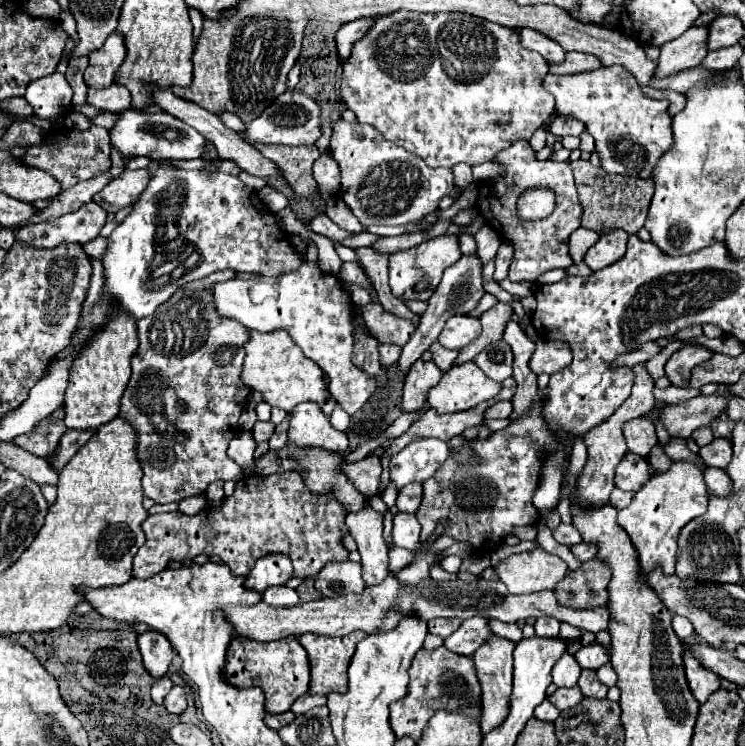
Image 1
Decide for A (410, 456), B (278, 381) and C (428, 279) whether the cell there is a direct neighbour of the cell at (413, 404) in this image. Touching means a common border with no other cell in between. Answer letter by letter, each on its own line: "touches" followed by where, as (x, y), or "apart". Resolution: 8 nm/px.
A: apart
B: apart
C: apart

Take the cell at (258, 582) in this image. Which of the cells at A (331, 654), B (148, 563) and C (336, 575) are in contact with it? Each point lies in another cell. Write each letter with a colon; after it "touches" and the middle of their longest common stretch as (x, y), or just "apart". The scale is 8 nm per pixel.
A: apart
B: touches (269, 554)
C: apart

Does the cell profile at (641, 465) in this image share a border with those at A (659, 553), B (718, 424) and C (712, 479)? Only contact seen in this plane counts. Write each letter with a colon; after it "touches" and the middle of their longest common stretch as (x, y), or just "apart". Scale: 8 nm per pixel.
A: touches (645, 482)
B: apart
C: apart

